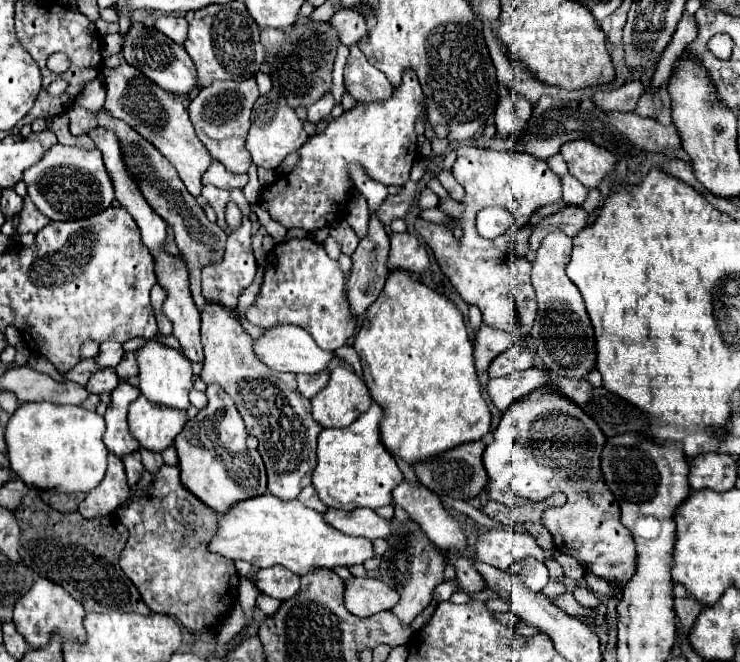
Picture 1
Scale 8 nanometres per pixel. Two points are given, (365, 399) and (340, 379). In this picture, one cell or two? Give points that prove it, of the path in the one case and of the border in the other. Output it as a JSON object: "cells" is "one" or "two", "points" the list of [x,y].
{"cells":"one","points":[[354,385]]}

